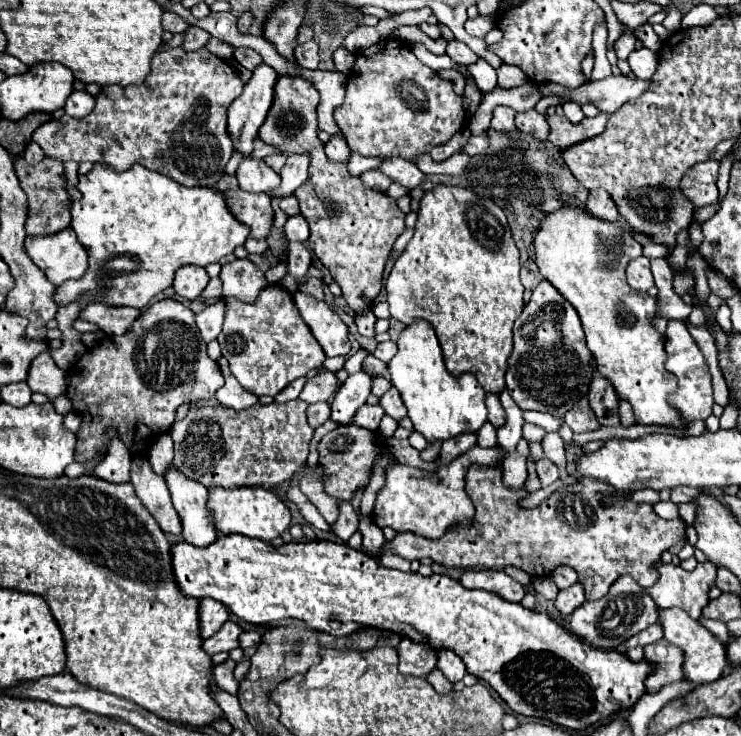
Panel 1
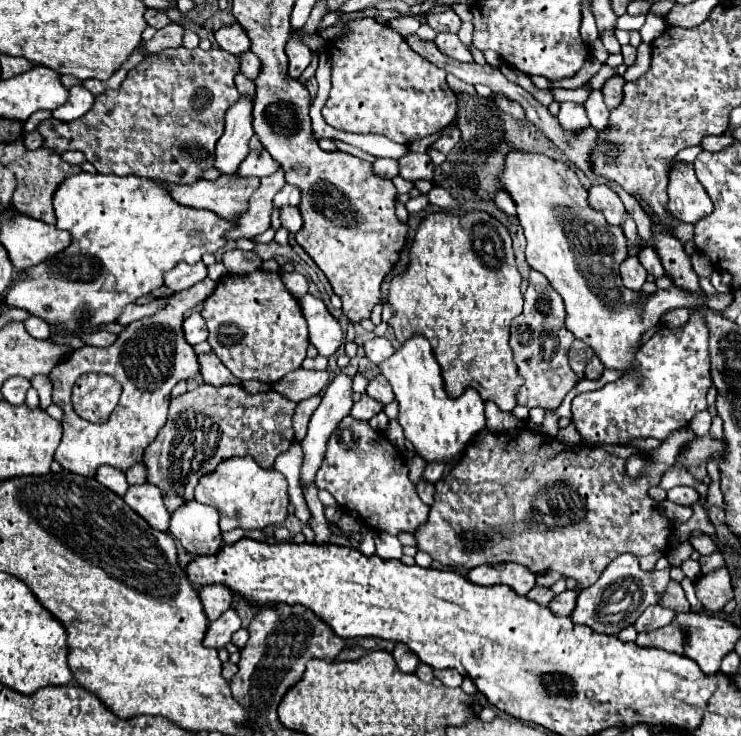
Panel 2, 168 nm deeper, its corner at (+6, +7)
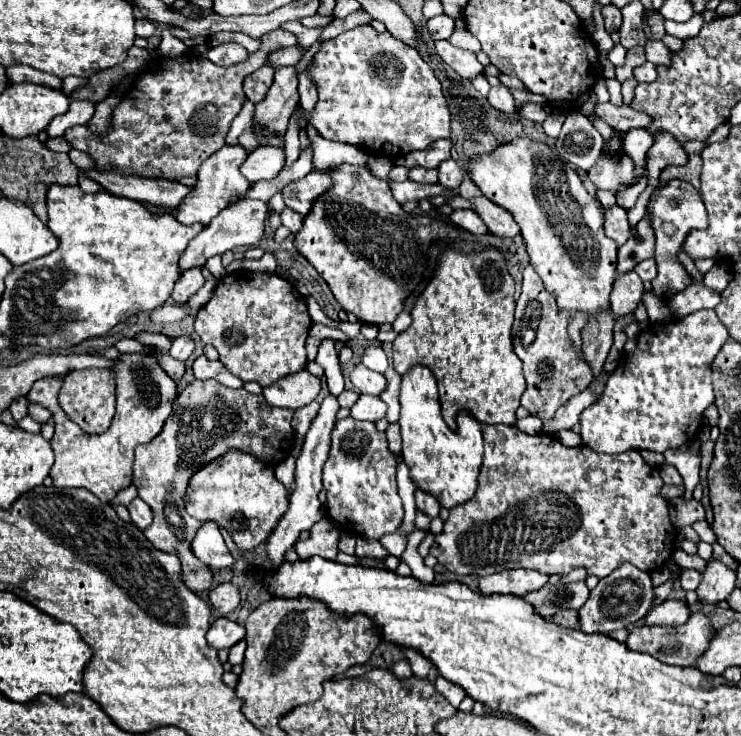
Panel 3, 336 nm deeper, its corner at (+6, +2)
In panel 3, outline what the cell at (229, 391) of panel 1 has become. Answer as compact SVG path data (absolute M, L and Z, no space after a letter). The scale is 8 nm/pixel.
M205 355L197 357L193 361L191 369L195 373L195 379L215 379L215 381L223 383L225 387L231 387L231 389L243 387L243 381L237 375L233 375L221 361L211 361Z

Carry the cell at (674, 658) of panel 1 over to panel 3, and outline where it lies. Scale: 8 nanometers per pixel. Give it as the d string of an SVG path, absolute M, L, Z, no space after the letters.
M693 613L685 625L679 627L665 627L665 625L643 625L635 627L627 637L627 647L631 651L649 653L655 659L667 663L667 665L681 665L681 667L695 667L697 659L707 651L711 639L715 635L715 629L711 625L711 619L705 613Z

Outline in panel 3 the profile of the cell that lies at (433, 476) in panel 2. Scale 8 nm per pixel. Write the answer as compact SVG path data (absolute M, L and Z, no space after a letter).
M419 489L415 491L415 501L417 501L417 509L421 513L425 513L427 517L435 519L439 515L439 503L435 501L435 497L427 497L427 493L419 493Z

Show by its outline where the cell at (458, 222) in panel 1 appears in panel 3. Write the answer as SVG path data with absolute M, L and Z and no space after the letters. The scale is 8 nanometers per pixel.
M447 249L435 271L435 277L415 301L411 311L413 323L407 331L399 333L393 341L393 369L405 375L413 365L425 365L437 379L443 419L449 429L457 429L459 411L467 411L479 423L485 425L515 425L515 411L525 391L525 379L521 373L521 361L511 345L511 325L515 311L515 281L507 273L505 259L499 251L487 249L483 253L459 255Z

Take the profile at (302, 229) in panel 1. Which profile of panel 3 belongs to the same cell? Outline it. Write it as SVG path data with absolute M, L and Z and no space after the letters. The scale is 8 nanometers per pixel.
M285 207L283 213L281 213L281 221L283 221L283 225L285 225L291 233L297 233L297 231L301 229L301 225L303 225L303 215L301 215L301 213L295 213L295 211L289 209L289 207Z

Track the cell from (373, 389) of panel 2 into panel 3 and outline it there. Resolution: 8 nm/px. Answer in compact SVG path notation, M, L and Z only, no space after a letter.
M361 363L353 367L349 379L351 379L355 391L367 393L367 395L379 395L385 389L385 385L387 385L387 381L385 381L385 377L381 373L371 373Z

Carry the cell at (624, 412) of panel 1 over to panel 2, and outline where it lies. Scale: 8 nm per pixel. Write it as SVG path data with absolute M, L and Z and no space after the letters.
M699 311L690 313L690 318L684 328L665 328L661 326L651 340L643 344L639 350L637 362L641 372L641 386L633 386L631 376L623 376L617 382L605 384L601 390L583 392L573 398L573 420L579 434L591 442L609 442L609 444L625 444L633 438L667 438L669 432L685 428L695 412L705 410L705 394L713 385L709 374L709 346L707 346L709 330Z

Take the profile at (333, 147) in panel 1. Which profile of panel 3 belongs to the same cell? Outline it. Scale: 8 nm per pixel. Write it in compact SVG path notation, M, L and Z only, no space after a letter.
M307 129L307 135L313 143L313 165L317 171L331 171L337 169L343 163L357 165L357 167L367 167L367 151L353 147L353 145L343 145L343 143L333 143L327 139L321 139L315 129Z

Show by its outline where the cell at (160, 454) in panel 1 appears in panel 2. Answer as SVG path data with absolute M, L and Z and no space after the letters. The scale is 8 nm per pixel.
M143 462L131 466L127 470L127 480L129 480L129 484L143 484L147 480L147 466Z

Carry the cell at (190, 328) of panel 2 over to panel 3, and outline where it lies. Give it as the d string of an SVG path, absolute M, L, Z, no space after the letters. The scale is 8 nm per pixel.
M177 337L173 339L173 347L169 351L169 355L177 361L187 361L193 353L193 341L189 337Z

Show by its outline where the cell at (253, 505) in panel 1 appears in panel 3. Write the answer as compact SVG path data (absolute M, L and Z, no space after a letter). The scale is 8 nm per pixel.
M229 449L221 457L197 469L185 491L187 513L199 521L215 521L231 535L239 553L253 551L261 545L271 535L271 529L275 529L287 507L287 487L275 479L273 467L239 449Z

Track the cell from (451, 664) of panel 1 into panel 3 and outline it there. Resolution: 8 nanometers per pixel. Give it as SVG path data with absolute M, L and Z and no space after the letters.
M441 675L437 677L435 685L437 685L439 693L441 693L441 695L445 695L445 697L447 697L447 701L449 701L453 707L459 707L459 703L461 703L461 701L463 701L463 697L467 695L463 687L459 687L459 685L455 685L455 683L449 683L449 681L447 681L447 679L443 679Z

